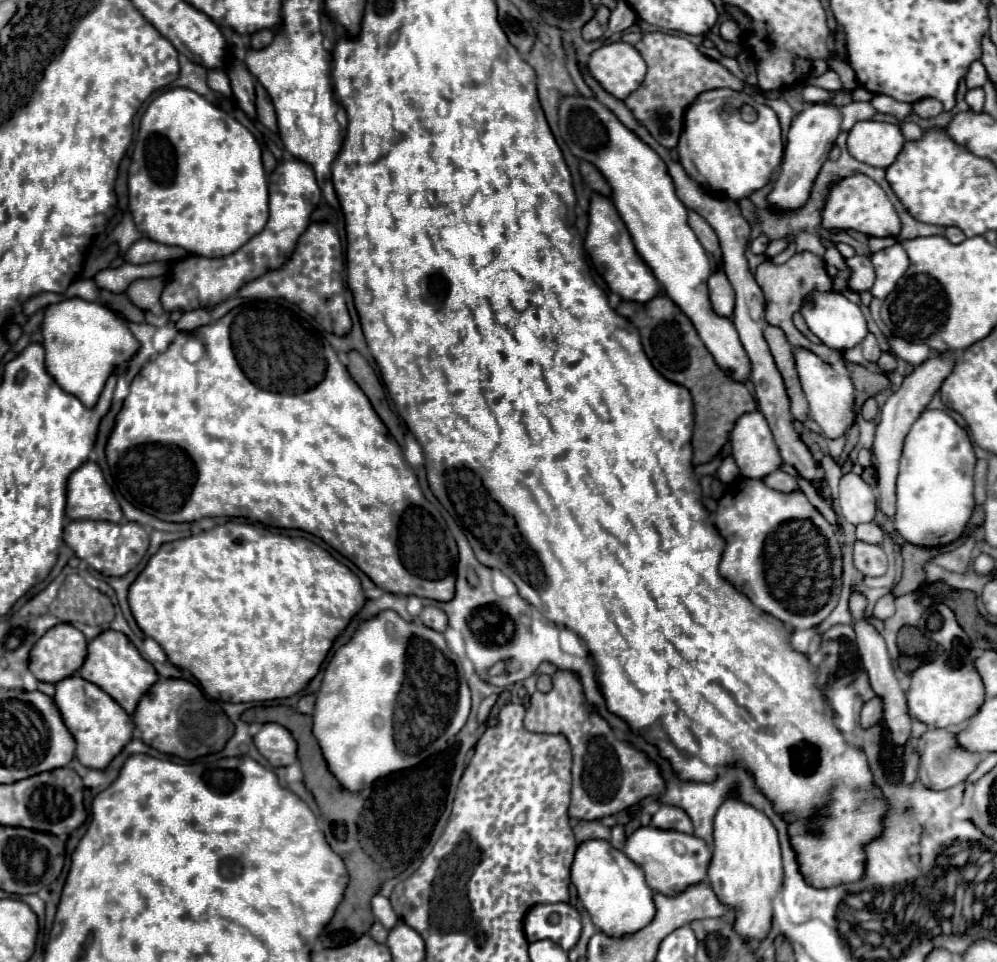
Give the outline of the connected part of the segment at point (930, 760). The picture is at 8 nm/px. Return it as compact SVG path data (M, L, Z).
M928 729L920 739L916 739L914 749L920 755L920 771L918 779L928 787L928 789L948 789L954 787L978 767L980 755L972 755L972 751L964 751L960 743L956 743L956 733L950 729Z

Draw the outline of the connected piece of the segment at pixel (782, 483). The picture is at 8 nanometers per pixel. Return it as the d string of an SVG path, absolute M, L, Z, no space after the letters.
M780 469L774 471L774 473L770 473L768 477L764 477L764 483L766 483L768 487L778 489L778 491L784 491L784 493L788 493L788 491L798 491L798 489L800 489L796 477L788 475L786 471L780 471Z

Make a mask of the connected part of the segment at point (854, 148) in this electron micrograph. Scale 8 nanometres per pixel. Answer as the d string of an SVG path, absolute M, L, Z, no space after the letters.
M858 121L848 131L848 151L872 167L888 167L904 145L900 127L886 121Z

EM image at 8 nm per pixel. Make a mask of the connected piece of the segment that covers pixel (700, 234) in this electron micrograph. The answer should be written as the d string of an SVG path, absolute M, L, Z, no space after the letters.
M688 211L688 225L696 233L696 237L702 243L702 247L706 249L706 253L710 253L714 257L714 261L718 263L718 269L722 269L722 253L720 253L720 245L718 245L718 237L716 237L714 229L694 211Z

